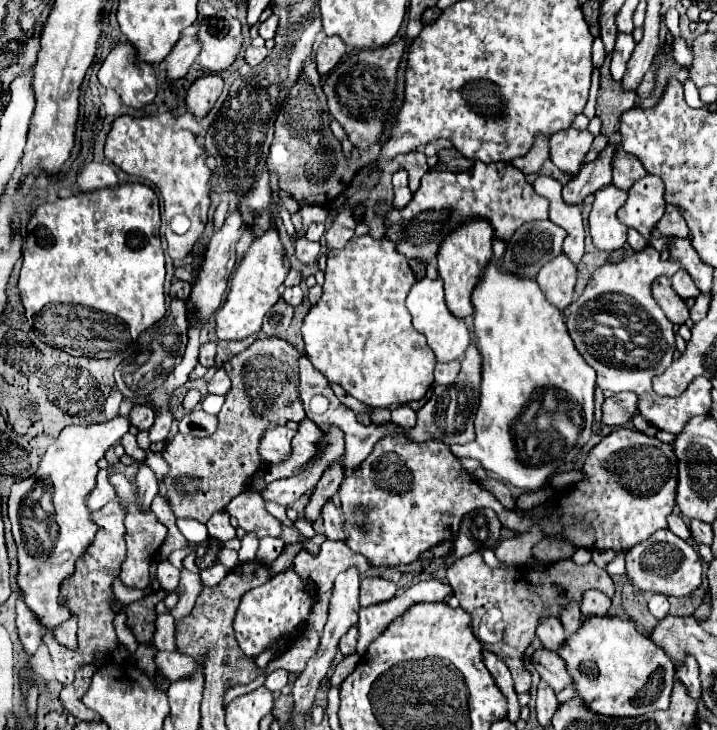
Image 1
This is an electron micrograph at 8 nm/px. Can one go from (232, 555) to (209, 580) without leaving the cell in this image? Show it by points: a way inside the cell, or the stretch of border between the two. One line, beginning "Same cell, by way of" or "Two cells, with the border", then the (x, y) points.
Two cells, with the border (219, 558), (220, 562), (224, 564), (226, 572), (229, 573)

